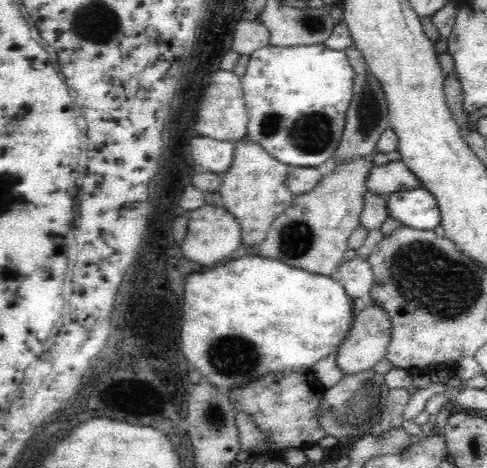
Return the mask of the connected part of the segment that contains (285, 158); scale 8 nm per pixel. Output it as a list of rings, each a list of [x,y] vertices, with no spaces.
[[[324,43],[293,47],[268,44],[252,52],[247,65],[241,79],[249,116],[246,137],[287,166],[317,167],[332,158],[343,135],[356,74],[344,51],[330,49]]]

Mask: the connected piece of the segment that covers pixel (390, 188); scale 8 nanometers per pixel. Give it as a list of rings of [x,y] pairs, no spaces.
[[[401,160],[372,166],[366,178],[368,192],[385,196],[400,190],[414,190],[420,187],[422,187],[420,179]]]

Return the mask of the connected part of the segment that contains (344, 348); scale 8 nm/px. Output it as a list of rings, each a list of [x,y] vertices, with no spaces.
[[[378,303],[366,306],[363,310],[354,313],[352,328],[344,342],[337,348],[336,363],[338,363],[338,367],[342,369],[344,375],[372,369],[375,364],[378,364],[384,358],[386,348],[390,344],[390,338],[392,338],[390,315]]]

